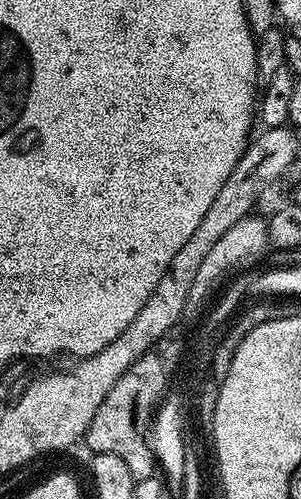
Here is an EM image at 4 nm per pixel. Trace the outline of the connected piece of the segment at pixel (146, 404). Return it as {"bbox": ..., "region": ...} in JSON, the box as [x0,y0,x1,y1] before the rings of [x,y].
{"bbox":[83,351,166,482],"region":[[[157,351],[143,354],[135,363],[131,363],[131,367],[127,367],[119,383],[115,383],[107,399],[103,399],[99,411],[95,411],[95,419],[91,419],[91,427],[87,427],[83,438],[84,444],[89,444],[88,452],[119,455],[137,482],[154,476],[155,454],[149,432],[155,410],[161,405],[166,393],[165,365],[160,355]]]}

